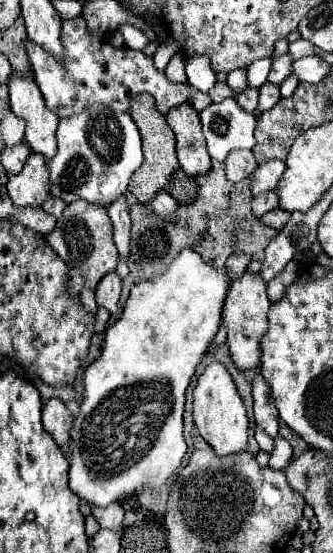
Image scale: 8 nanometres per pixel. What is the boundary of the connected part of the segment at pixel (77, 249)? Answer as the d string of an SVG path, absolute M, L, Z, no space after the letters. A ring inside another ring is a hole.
M86 200L72 202L70 206L64 208L62 216L58 218L56 228L50 234L46 234L46 242L50 242L52 250L68 266L76 266L84 272L86 284L80 292L80 302L88 312L96 314L96 300L94 300L96 286L108 272L116 270L116 262L118 262L118 250L116 250L116 244L112 240L112 220L108 216L106 206L90 204Z

